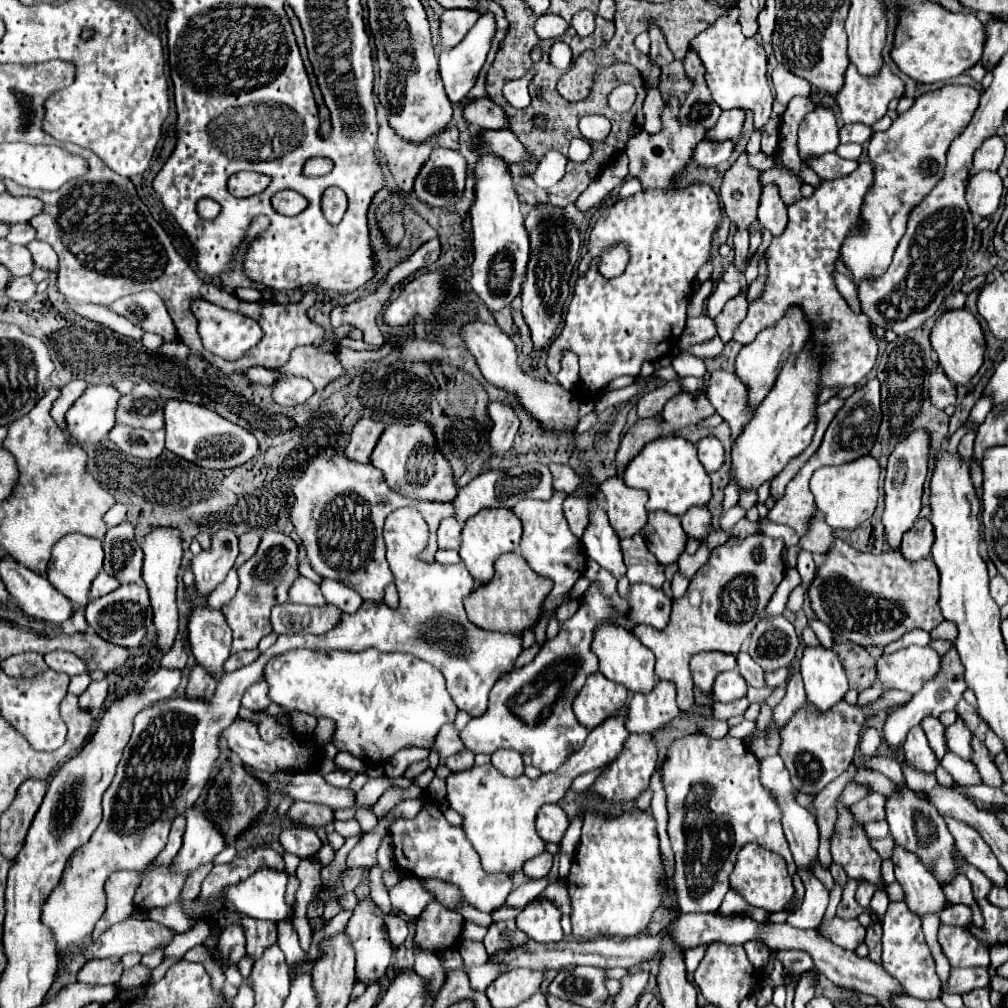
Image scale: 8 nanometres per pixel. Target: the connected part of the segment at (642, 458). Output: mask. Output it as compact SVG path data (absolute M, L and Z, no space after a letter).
M667 436L649 442L627 466L623 480L629 488L647 492L647 512L663 510L675 516L683 516L689 508L705 506L711 500L711 480L697 460L697 448L679 436Z

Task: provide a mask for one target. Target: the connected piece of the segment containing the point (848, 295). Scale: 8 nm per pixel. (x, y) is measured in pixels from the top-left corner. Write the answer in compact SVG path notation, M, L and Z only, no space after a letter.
M833 272L833 280L835 280L835 284L837 284L837 290L845 296L845 300L849 302L849 306L855 310L855 312L861 312L861 306L857 306L857 290L855 290L855 286L851 284L851 280L845 276L845 274L841 274L841 272Z

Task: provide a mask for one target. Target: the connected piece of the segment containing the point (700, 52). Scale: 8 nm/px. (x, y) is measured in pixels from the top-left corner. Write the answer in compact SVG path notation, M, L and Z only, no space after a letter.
M725 10L707 30L697 34L689 50L693 50L703 68L713 100L719 108L747 108L754 114L755 130L760 130L770 119L774 95L767 80L767 56L763 46L755 38L745 38L739 26L739 10Z

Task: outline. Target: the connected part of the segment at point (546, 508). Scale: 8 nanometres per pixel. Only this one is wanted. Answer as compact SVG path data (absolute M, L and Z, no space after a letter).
M555 492L553 498L547 500L547 502L527 498L527 500L517 502L511 508L523 524L523 538L521 538L519 554L533 568L533 572L553 580L553 590L545 600L545 610L547 612L557 610L563 604L567 592L571 590L575 580L585 572L585 564L587 564L587 556L583 558L583 552L581 552L581 540L569 530L567 520L563 516L561 506L563 506L565 498L567 498L565 492Z

